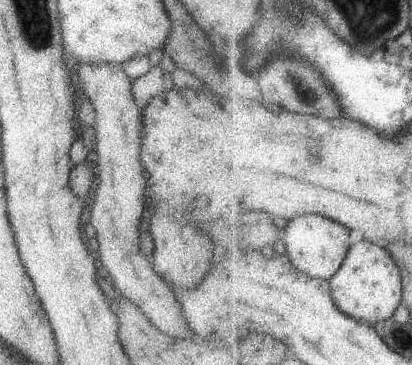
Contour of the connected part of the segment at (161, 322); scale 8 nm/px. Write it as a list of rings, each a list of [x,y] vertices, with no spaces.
[[[71,63],[80,82],[80,92],[95,112],[96,185],[90,201],[88,222],[96,231],[98,249],[97,266],[122,298],[130,300],[150,321],[150,324],[168,336],[184,338],[188,332],[178,300],[169,286],[152,270],[152,262],[140,252],[138,224],[142,209],[146,207],[147,184],[140,164],[140,105],[130,92],[131,80],[118,63]]]

